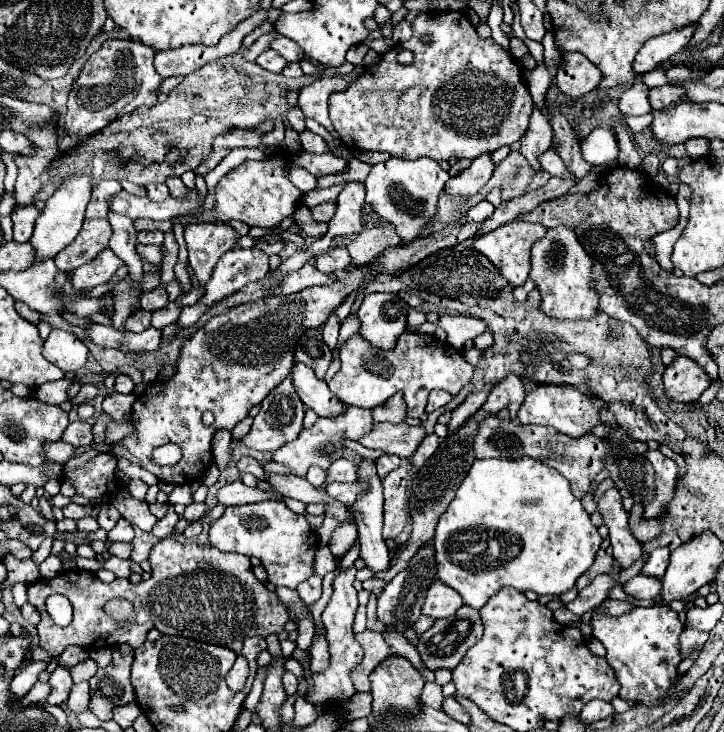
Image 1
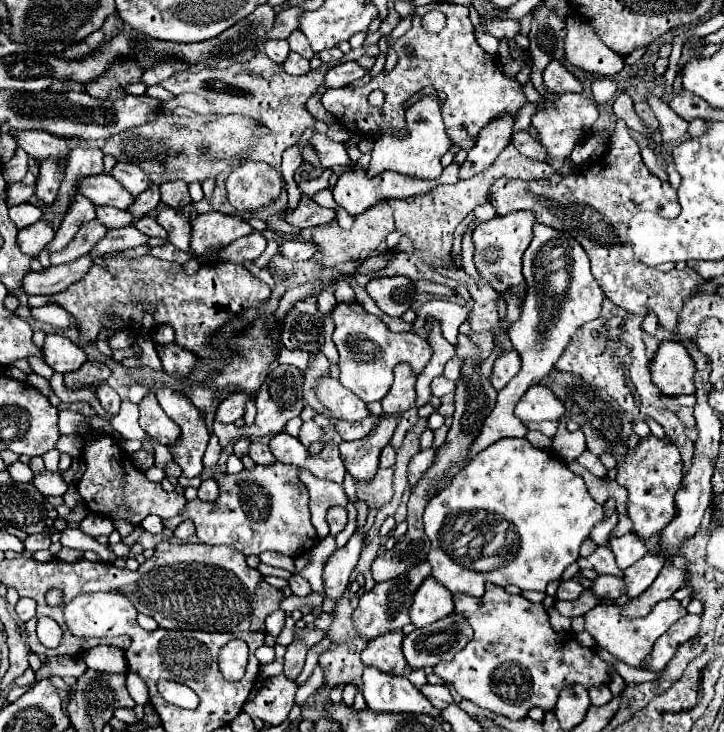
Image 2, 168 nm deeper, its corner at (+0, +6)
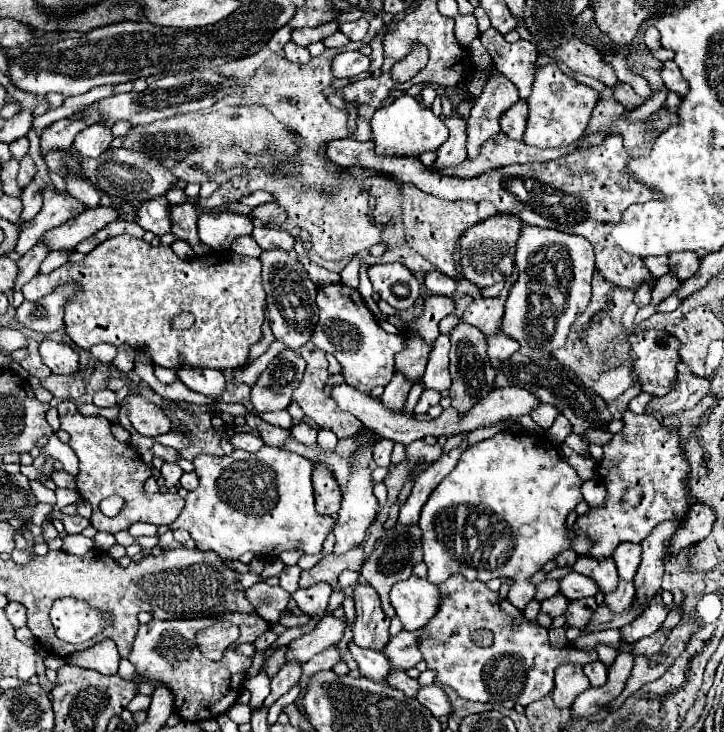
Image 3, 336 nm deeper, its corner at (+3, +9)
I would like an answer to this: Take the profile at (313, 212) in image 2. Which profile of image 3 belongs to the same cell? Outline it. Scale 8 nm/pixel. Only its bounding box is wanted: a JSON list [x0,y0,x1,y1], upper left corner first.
[252,203,286,225]

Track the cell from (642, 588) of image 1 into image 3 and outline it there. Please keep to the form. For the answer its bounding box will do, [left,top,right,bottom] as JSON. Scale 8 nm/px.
[558,571,598,601]

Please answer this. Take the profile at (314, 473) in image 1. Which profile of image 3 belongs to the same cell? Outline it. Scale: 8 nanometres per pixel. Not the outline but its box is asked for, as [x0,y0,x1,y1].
[290,421,318,445]

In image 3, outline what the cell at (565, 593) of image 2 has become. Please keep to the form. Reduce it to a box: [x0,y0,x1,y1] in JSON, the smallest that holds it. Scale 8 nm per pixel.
[534,581,558,601]

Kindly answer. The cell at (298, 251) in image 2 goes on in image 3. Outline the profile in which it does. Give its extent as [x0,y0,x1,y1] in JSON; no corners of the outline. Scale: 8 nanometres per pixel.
[252,227,294,251]

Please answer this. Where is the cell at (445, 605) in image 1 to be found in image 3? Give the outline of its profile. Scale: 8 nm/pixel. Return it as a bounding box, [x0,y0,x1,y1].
[390,575,440,631]

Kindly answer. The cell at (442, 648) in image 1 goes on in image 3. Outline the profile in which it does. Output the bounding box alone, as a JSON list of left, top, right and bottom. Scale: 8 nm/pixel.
[382,631,422,671]

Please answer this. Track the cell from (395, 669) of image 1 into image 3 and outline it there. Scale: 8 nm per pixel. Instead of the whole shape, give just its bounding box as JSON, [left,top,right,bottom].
[354,583,390,651]

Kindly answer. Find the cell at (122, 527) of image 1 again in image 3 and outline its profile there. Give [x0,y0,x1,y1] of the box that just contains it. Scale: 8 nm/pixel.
[94,533,116,551]

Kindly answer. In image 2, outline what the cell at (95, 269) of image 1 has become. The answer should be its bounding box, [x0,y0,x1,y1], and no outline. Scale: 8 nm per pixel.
[23,254,93,296]

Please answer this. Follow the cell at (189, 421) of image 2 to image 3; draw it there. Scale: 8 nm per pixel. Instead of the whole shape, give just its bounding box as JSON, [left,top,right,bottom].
[156,435,188,451]

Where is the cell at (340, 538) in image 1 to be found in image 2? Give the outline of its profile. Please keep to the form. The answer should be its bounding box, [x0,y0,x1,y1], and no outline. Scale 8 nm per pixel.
[327,506,347,536]

